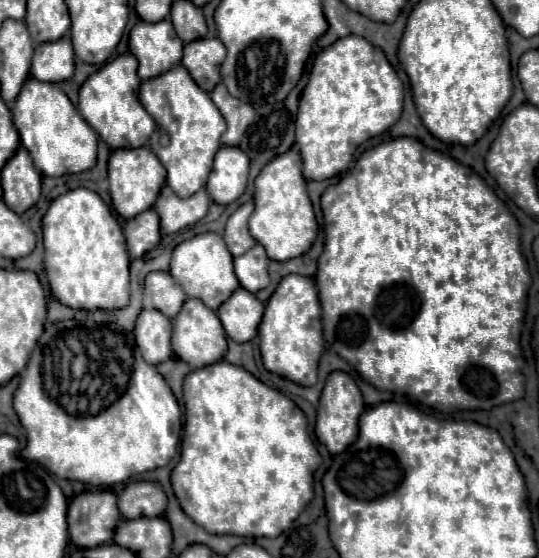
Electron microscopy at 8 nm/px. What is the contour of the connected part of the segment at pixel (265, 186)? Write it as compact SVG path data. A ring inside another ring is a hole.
M291 150L277 156L255 178L255 212L249 220L251 236L263 244L271 260L291 260L305 254L317 238L317 220L307 194L307 182L303 178L303 162L299 152Z

